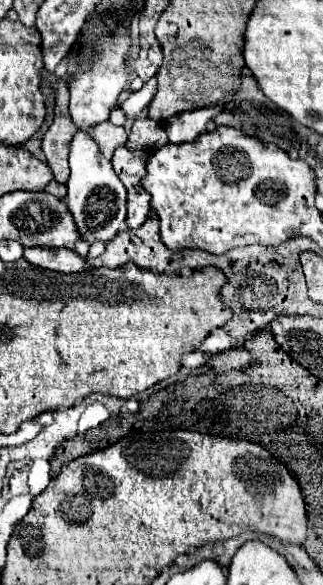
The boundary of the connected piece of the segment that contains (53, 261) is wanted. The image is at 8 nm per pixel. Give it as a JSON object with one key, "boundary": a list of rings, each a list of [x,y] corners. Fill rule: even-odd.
{"boundary":[[[28,247],[24,251],[26,261],[32,265],[52,269],[58,273],[78,273],[86,269],[86,261],[74,251],[74,249],[40,249],[40,247]]]}

